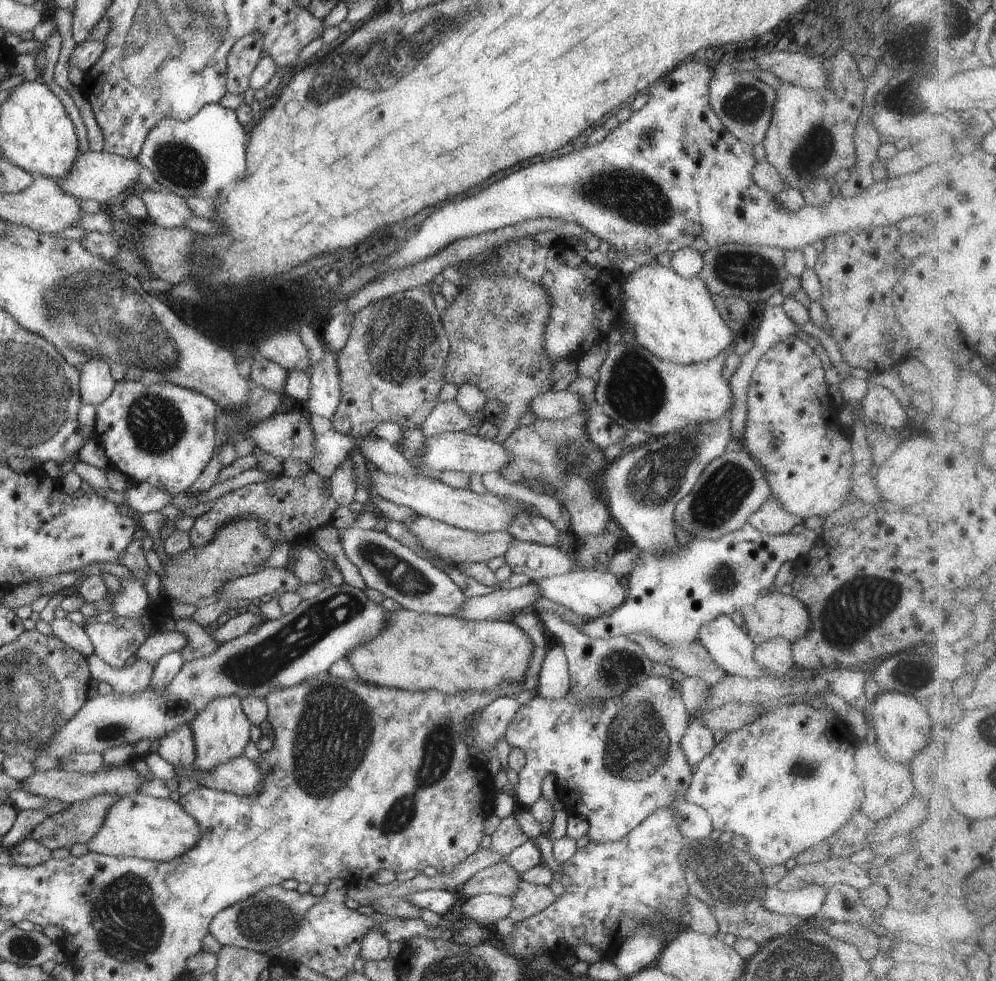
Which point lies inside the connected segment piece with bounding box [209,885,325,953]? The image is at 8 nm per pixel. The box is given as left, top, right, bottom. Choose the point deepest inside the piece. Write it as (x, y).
(269, 917)

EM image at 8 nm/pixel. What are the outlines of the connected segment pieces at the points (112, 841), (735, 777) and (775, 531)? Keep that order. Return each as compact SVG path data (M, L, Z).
M138 793L121 797L108 808L106 818L102 820L102 828L88 842L87 847L96 854L166 862L190 850L200 840L200 836L200 824L182 810L180 803Z
M808 703L780 706L766 711L752 724L727 733L714 745L712 752L694 767L686 802L705 808L718 832L745 836L746 851L762 869L785 864L796 854L830 838L864 802L855 758L860 742L851 727L828 708L814 708Z
M773 494L766 498L766 502L750 515L747 522L766 535L781 535L803 522L799 516L786 512L782 504Z

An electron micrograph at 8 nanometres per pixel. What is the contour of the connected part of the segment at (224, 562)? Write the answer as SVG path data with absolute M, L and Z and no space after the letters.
M240 518L240 520L230 520L226 522L222 528L218 528L218 532L214 532L214 538L208 542L208 544L191 545L190 548L182 551L178 556L167 556L167 561L162 562L164 574L160 578L160 598L161 601L157 603L151 602L148 609L151 612L148 616L154 620L154 624L157 624L157 630L161 630L161 619L157 616L169 615L167 605L168 600L176 600L180 603L194 604L196 608L202 608L209 604L214 604L220 598L218 594L222 592L224 584L232 582L232 580L238 580L242 576L248 576L255 573L256 568L260 564L266 564L266 558L270 558L272 550L274 550L274 540L270 540L270 536L266 536L266 532L262 532L262 524L260 520L256 518Z

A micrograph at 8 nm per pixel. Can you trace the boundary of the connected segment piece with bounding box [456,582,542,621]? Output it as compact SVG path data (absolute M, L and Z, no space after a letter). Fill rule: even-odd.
M531 582L513 589L500 587L487 595L466 597L456 617L472 621L497 620L502 614L517 614L534 609L541 597L542 592Z

